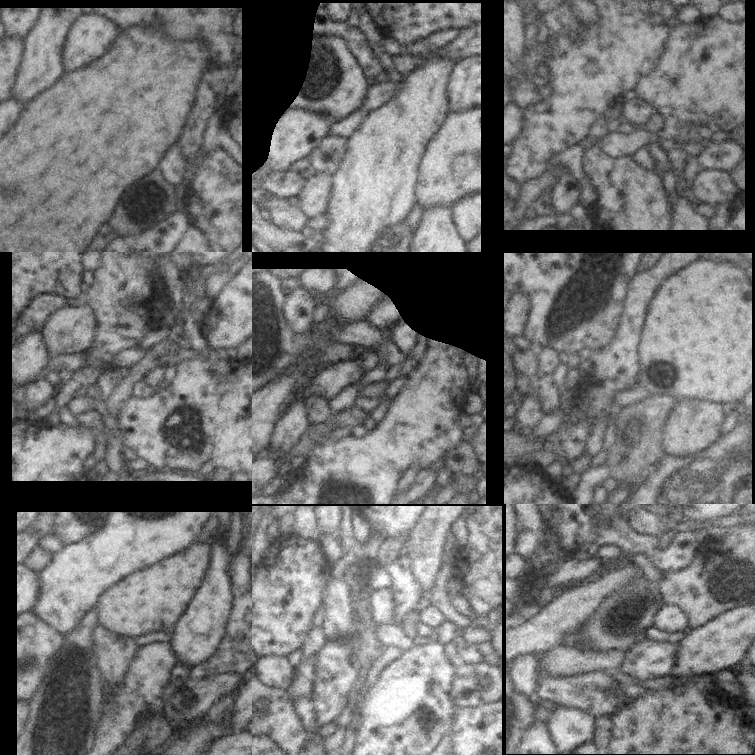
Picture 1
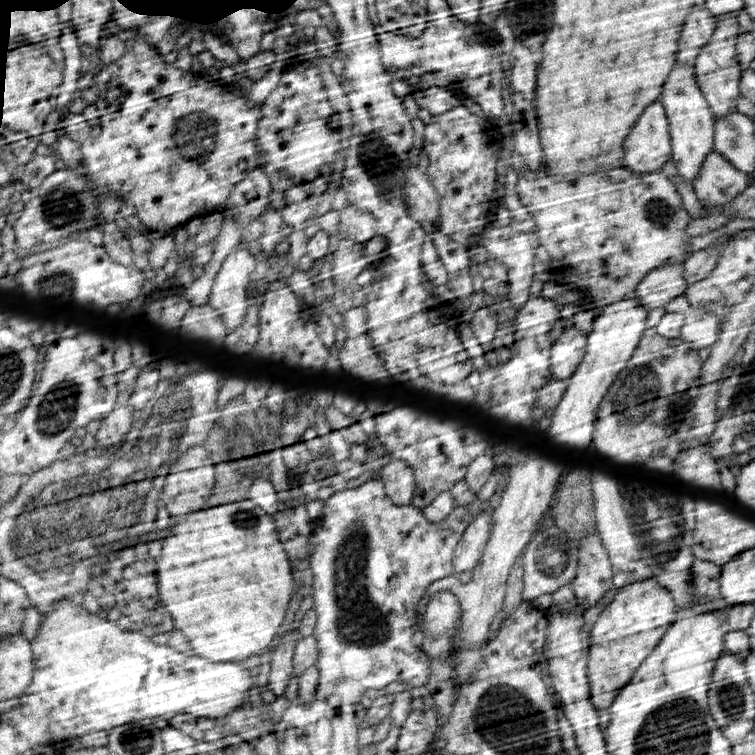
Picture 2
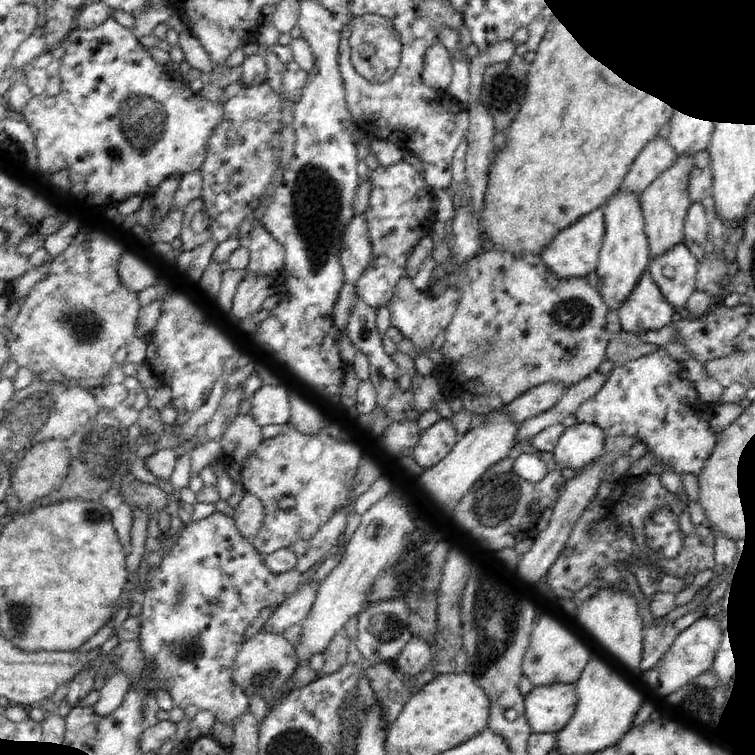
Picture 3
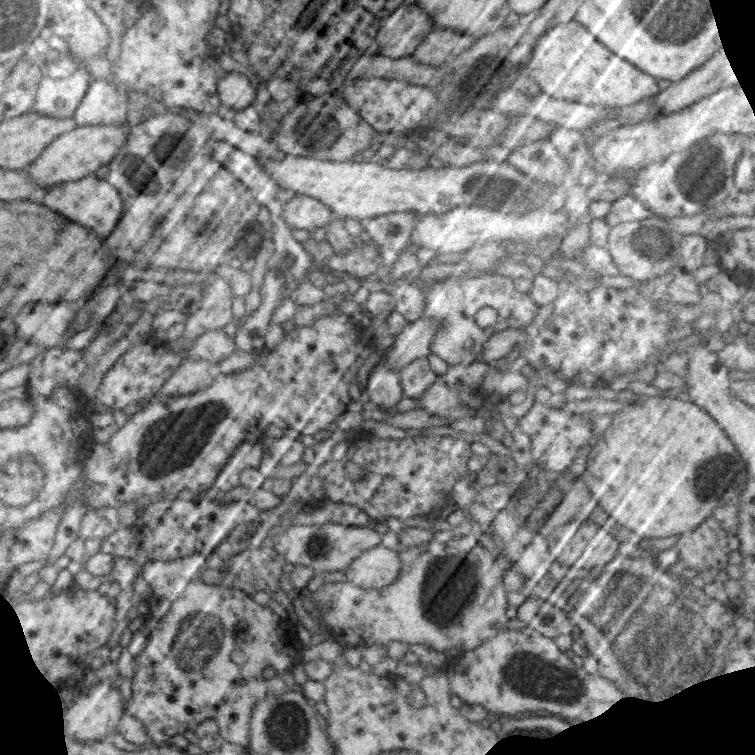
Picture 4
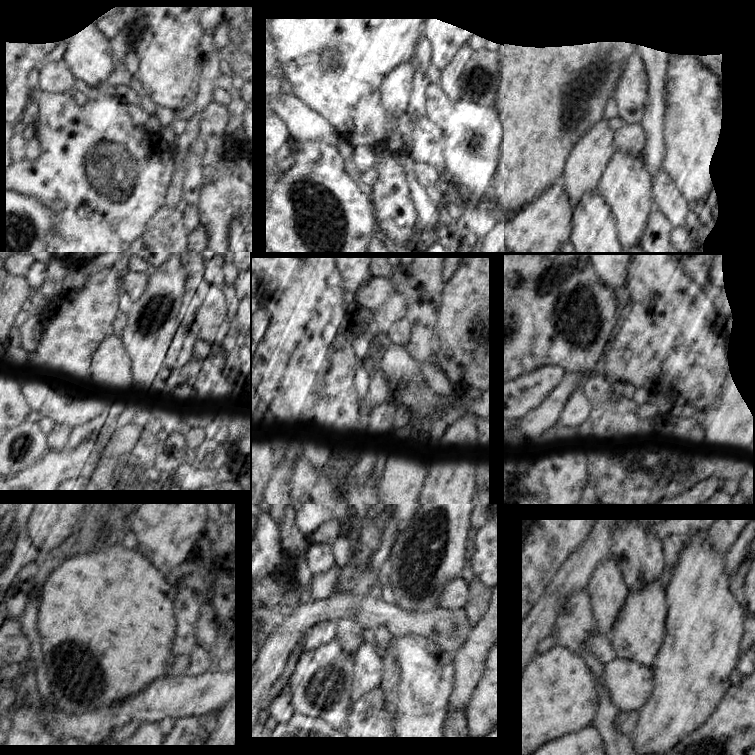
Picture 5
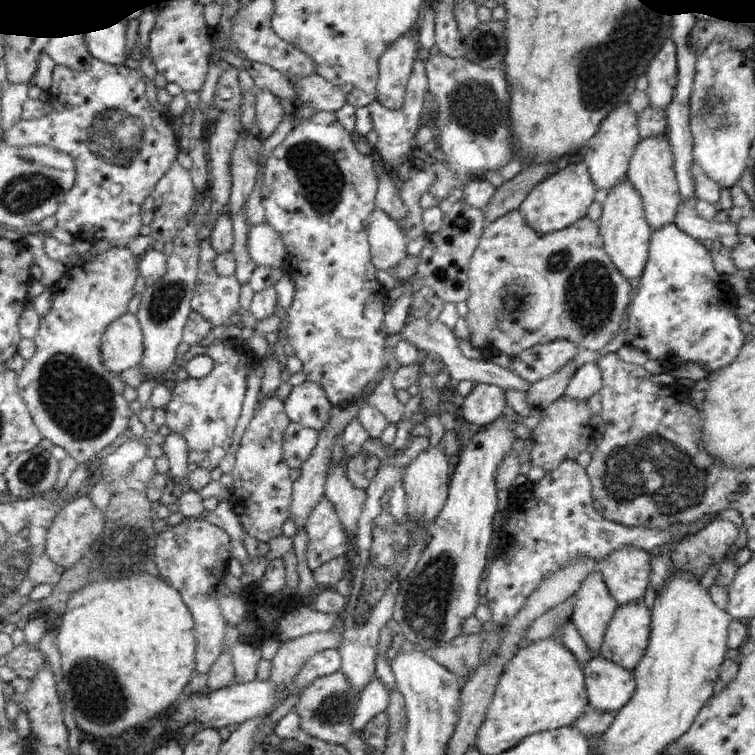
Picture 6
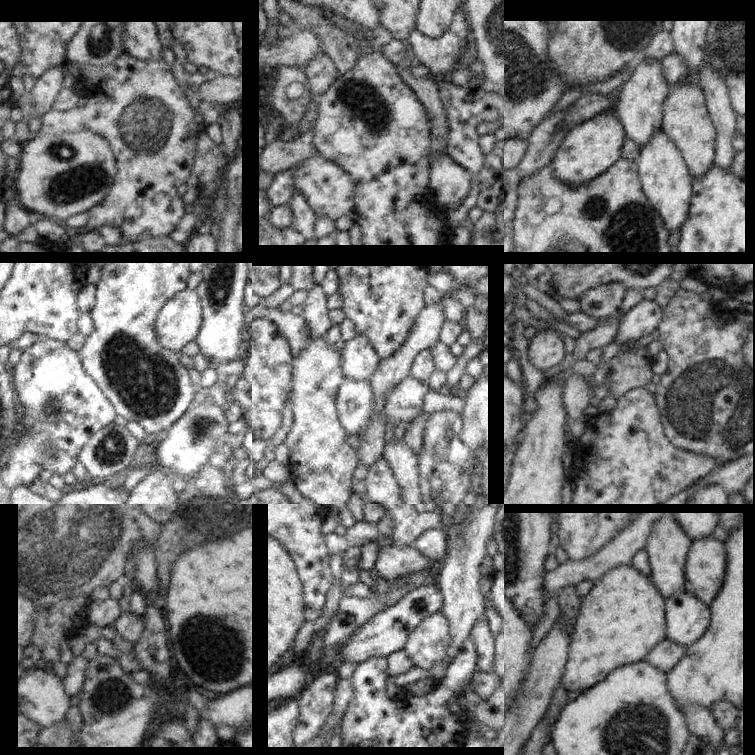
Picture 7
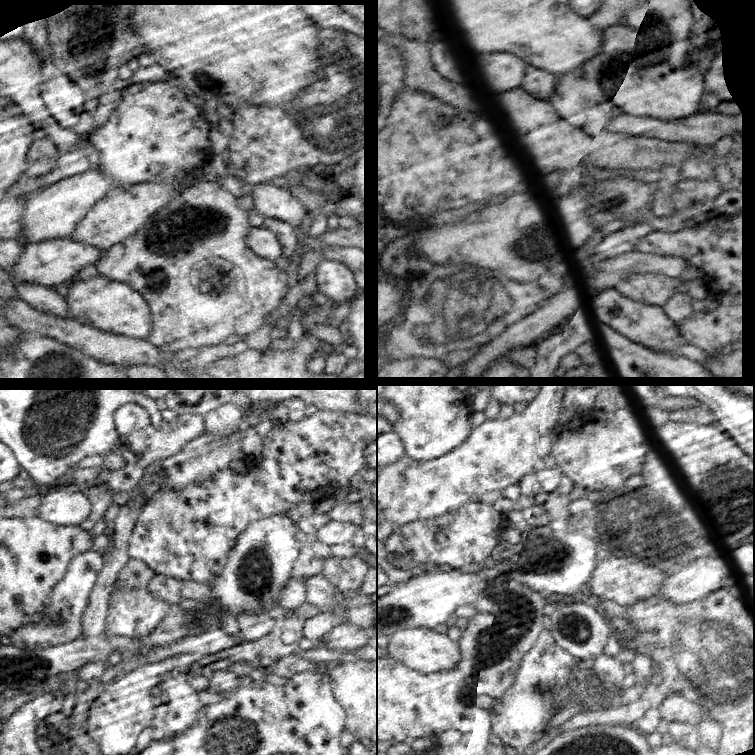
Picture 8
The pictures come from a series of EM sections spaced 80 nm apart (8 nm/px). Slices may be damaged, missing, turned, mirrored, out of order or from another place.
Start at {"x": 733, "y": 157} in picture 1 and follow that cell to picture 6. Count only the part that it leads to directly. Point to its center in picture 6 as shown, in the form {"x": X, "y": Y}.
{"x": 301, "y": 441}

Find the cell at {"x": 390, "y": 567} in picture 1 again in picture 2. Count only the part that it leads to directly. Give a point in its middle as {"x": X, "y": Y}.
{"x": 349, "y": 263}

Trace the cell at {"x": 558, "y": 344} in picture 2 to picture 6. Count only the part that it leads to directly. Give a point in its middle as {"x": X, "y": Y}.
{"x": 486, "y": 404}

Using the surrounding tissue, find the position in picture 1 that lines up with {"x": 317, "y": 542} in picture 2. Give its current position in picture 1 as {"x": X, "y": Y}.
{"x": 606, "y": 318}

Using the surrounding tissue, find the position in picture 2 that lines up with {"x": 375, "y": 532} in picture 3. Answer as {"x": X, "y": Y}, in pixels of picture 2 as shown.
{"x": 523, "y": 460}

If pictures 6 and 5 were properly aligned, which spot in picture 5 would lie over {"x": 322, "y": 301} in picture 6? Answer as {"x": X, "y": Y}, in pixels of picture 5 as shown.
{"x": 295, "y": 333}

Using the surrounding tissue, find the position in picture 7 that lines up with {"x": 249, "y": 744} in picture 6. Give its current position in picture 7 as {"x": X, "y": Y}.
{"x": 361, "y": 684}

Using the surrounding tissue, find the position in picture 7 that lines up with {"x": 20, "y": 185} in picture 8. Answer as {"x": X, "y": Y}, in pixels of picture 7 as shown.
{"x": 726, "y": 110}

